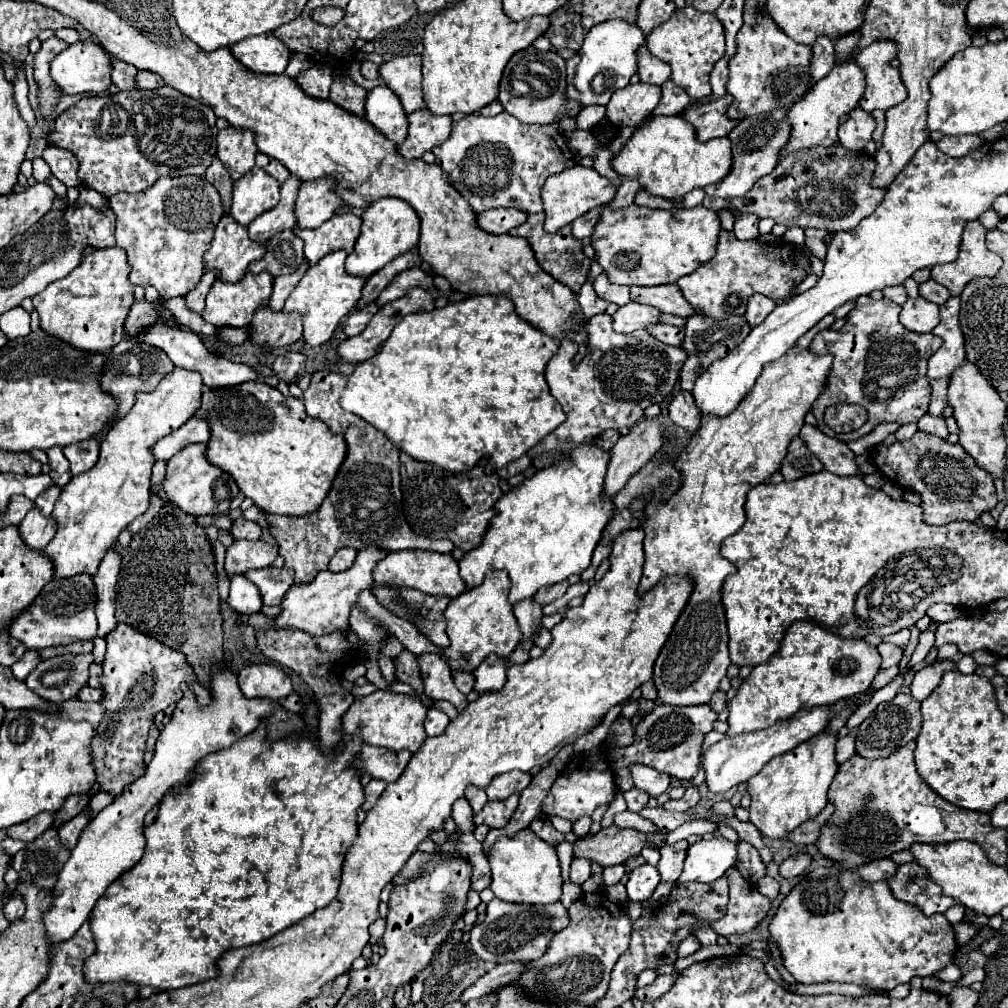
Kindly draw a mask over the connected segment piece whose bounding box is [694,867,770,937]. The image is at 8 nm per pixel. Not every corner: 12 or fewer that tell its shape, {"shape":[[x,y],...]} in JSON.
{"shape":[[728,869],[726,915],[708,925],[724,937],[750,933],[770,911],[768,897]]}

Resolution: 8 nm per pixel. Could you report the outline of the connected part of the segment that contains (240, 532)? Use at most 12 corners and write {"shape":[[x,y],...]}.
{"shape":[[244,517],[234,521],[234,539],[260,539],[262,527]]}

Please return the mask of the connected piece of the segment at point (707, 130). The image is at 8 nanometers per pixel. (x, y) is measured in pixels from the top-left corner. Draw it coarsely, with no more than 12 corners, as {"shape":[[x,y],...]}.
{"shape":[[732,97],[690,107],[684,119],[698,141],[726,137],[736,121],[726,117]]}

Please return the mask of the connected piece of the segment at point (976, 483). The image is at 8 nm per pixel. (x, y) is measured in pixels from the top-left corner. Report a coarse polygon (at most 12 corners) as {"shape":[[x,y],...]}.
{"shape":[[916,431],[870,457],[920,495],[924,523],[974,523],[994,479],[958,443]]}

